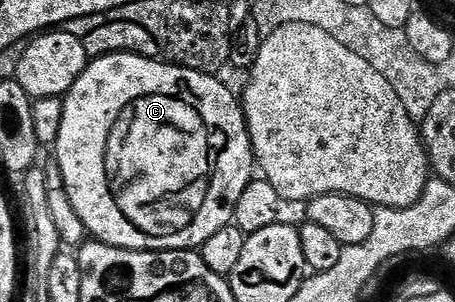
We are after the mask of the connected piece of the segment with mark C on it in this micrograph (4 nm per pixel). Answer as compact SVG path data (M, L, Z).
M114 53L108 57L88 60L83 76L77 79L77 83L73 83L73 87L63 97L65 115L61 115L61 135L57 135L57 143L53 146L53 161L65 179L73 209L77 211L77 215L81 215L81 223L85 223L88 234L94 240L104 241L118 249L198 250L207 242L209 235L217 235L221 227L234 222L237 199L241 199L241 191L245 191L245 187L253 180L257 166L240 98L236 90L234 93L225 82L218 81L219 79L210 73L186 69L163 59L139 57L135 53Z

